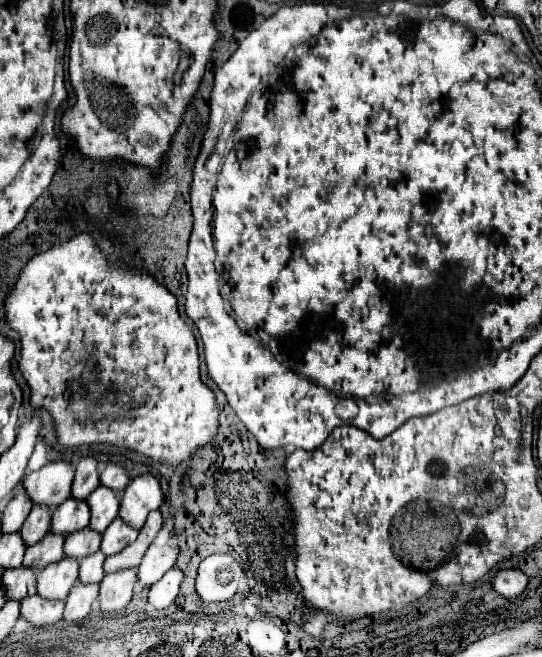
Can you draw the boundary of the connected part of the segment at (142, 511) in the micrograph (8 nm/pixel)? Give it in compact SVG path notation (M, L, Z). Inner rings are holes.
M151 474L137 476L123 490L119 518L129 526L141 530L147 520L147 514L157 510L161 502L163 502L163 494L159 480Z

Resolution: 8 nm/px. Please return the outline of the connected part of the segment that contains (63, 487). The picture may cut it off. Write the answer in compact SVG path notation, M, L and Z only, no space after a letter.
M57 460L31 472L23 480L23 488L33 504L57 508L69 498L69 480L73 480L73 466Z

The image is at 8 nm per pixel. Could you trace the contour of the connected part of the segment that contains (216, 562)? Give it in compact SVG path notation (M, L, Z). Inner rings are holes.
M213 554L199 564L195 588L203 602L221 602L237 592L241 578L243 568L229 554Z

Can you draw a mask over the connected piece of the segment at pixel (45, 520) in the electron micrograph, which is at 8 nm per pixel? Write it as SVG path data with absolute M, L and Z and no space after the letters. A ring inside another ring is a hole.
M33 508L31 514L27 516L23 528L21 528L21 538L25 546L37 544L47 532L49 532L49 508Z

